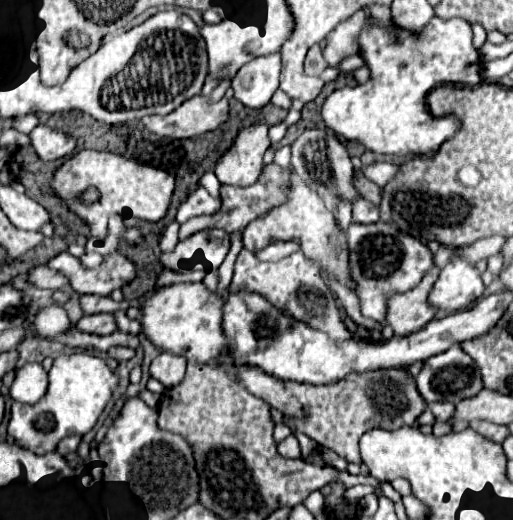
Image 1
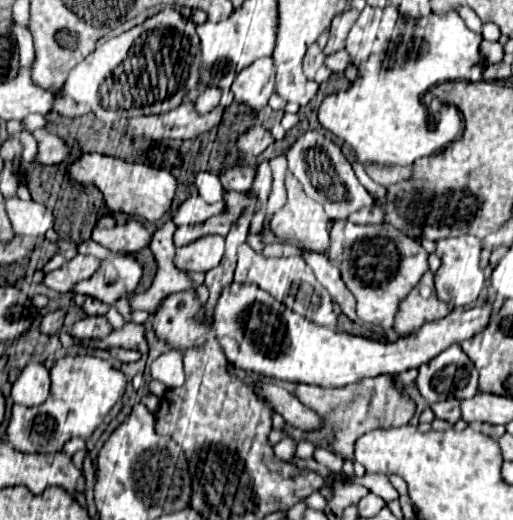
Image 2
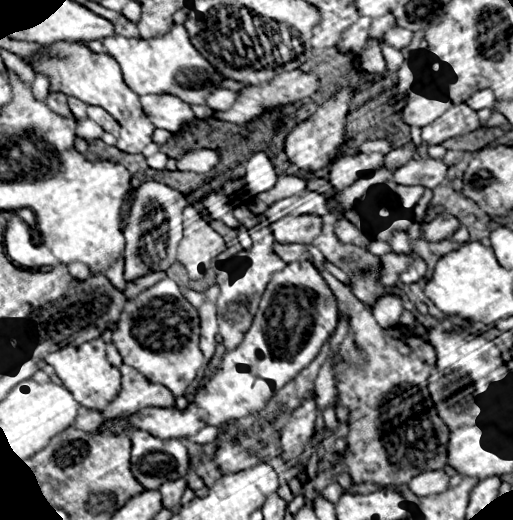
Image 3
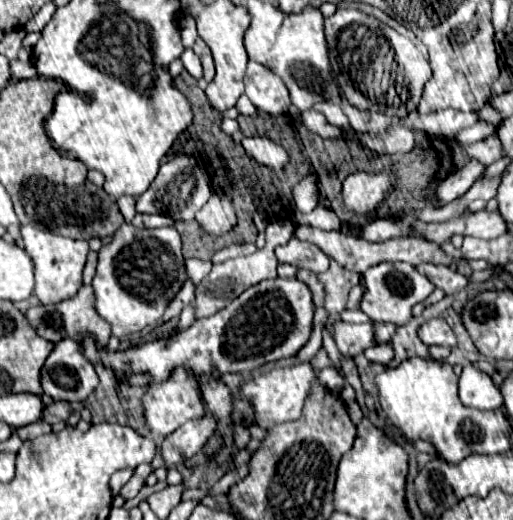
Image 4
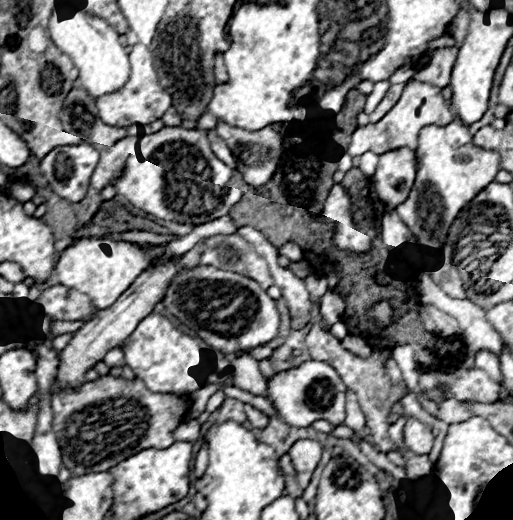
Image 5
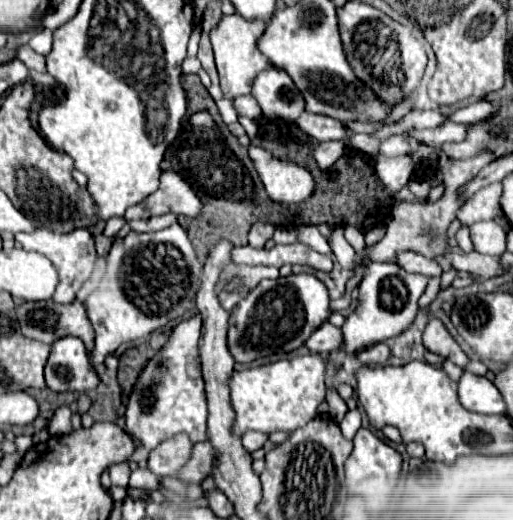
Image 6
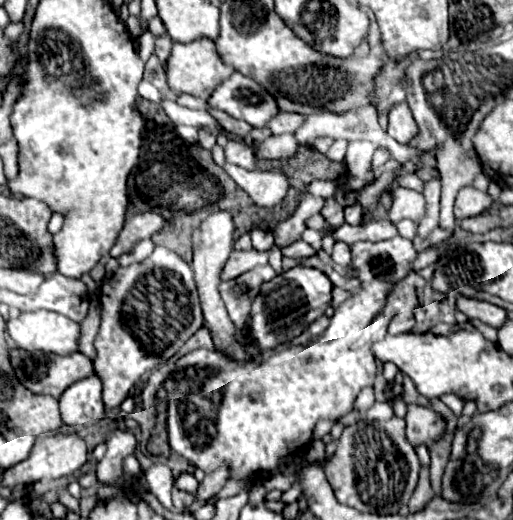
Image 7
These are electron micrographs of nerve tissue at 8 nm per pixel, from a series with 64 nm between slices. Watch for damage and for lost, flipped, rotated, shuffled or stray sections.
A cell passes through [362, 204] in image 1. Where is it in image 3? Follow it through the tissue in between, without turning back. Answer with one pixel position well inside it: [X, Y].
[133, 288]

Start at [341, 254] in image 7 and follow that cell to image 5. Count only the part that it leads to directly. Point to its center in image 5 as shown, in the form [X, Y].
[333, 306]

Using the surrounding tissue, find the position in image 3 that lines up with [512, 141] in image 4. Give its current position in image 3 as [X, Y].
[409, 23]

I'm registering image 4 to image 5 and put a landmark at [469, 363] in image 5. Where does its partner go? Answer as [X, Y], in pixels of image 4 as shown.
[453, 147]

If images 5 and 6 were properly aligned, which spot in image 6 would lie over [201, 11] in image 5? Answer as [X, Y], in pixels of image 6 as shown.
[27, 161]

